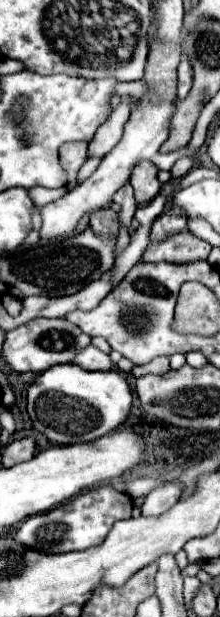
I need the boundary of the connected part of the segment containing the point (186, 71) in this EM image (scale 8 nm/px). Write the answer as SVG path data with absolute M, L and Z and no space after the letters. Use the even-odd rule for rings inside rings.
M185 56L181 58L177 72L179 72L179 98L185 98L187 92L191 90L191 84L193 84L193 70L191 70L191 64L187 62Z

